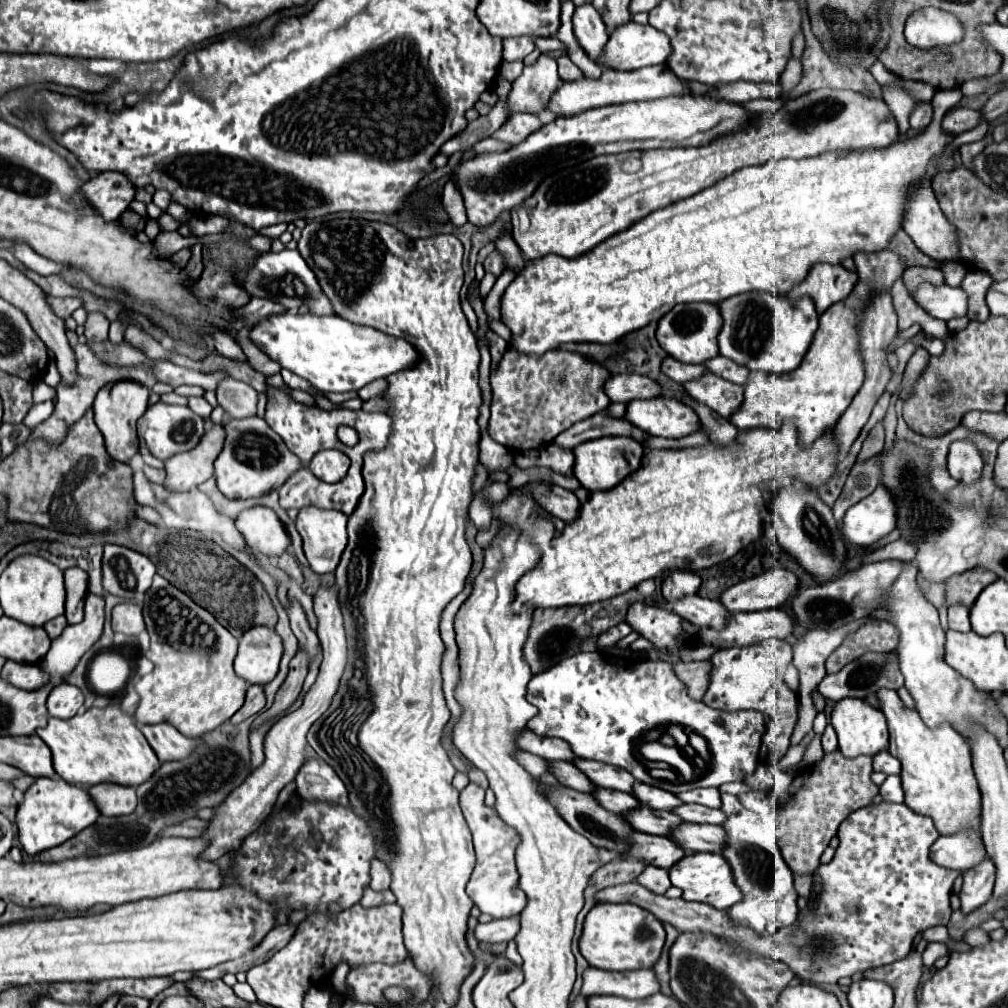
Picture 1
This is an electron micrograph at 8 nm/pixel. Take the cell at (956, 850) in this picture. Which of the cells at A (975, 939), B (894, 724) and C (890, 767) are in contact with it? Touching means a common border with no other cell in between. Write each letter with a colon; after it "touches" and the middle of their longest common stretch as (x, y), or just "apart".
A: apart
B: touches (961, 829)
C: apart

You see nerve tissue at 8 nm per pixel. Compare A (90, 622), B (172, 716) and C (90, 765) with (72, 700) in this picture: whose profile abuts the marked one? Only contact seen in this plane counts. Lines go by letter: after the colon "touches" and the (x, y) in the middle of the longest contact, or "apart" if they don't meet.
A: touches (58, 685)
B: apart
C: touches (68, 717)

